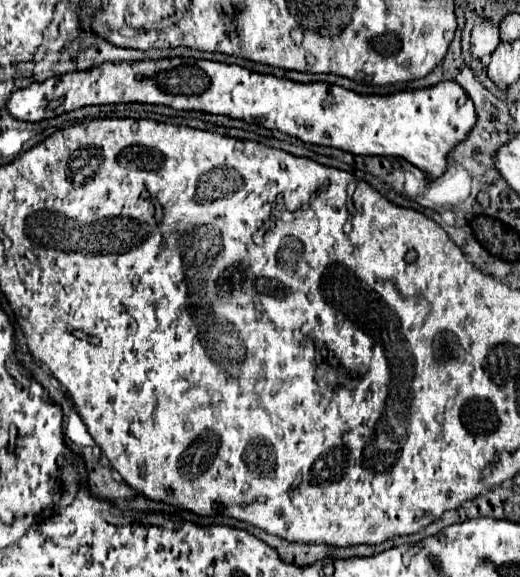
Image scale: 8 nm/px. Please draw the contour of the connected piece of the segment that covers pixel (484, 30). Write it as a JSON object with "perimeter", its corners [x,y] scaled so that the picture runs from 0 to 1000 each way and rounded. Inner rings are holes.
{"perimeter":[[[919,38],[908,49],[908,69],[904,69],[904,90],[919,104],[938,104],[942,94],[958,83],[962,62],[958,45],[950,38]]]}

